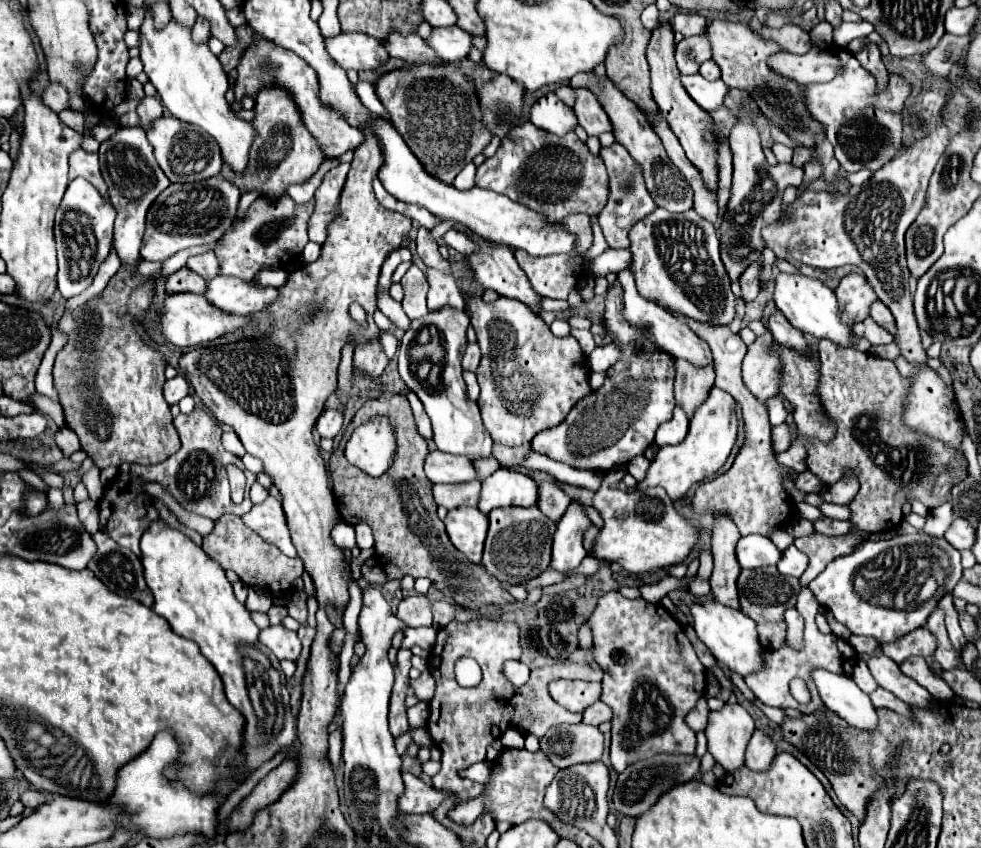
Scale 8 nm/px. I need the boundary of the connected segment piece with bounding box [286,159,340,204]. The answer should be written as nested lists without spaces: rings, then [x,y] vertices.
[[[337,159],[324,160],[313,176],[311,176],[303,184],[289,186],[286,190],[286,193],[297,204],[309,202],[314,197],[315,191],[321,184],[325,174],[331,170],[331,168],[338,166],[339,163],[340,162]]]

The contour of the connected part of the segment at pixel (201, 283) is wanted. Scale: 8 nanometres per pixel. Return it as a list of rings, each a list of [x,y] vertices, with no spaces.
[[[180,268],[172,276],[168,276],[166,282],[168,294],[180,294],[180,292],[192,292],[192,294],[204,294],[206,292],[206,280],[192,272],[190,268]]]

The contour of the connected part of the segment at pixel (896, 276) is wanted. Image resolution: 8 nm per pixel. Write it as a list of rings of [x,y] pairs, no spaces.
[[[940,116],[936,130],[876,170],[866,184],[852,186],[846,196],[832,196],[828,192],[802,192],[794,204],[784,206],[784,212],[792,210],[790,222],[774,222],[764,228],[762,234],[766,246],[772,248],[778,258],[794,258],[814,268],[838,268],[844,264],[858,266],[872,284],[878,298],[896,318],[896,342],[902,350],[902,356],[922,366],[926,366],[926,350],[920,344],[920,332],[908,290],[910,272],[906,268],[904,232],[924,206],[928,180],[934,172],[936,160],[944,154],[948,140],[950,130],[944,116]]]

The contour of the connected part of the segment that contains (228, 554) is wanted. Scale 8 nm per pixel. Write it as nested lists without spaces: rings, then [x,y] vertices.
[[[226,514],[214,522],[214,530],[202,538],[202,548],[208,556],[212,556],[224,570],[234,570],[240,580],[250,588],[264,588],[270,594],[288,594],[292,590],[294,580],[298,580],[304,572],[300,558],[288,558],[276,546],[268,544],[256,532],[252,532],[240,516]]]

